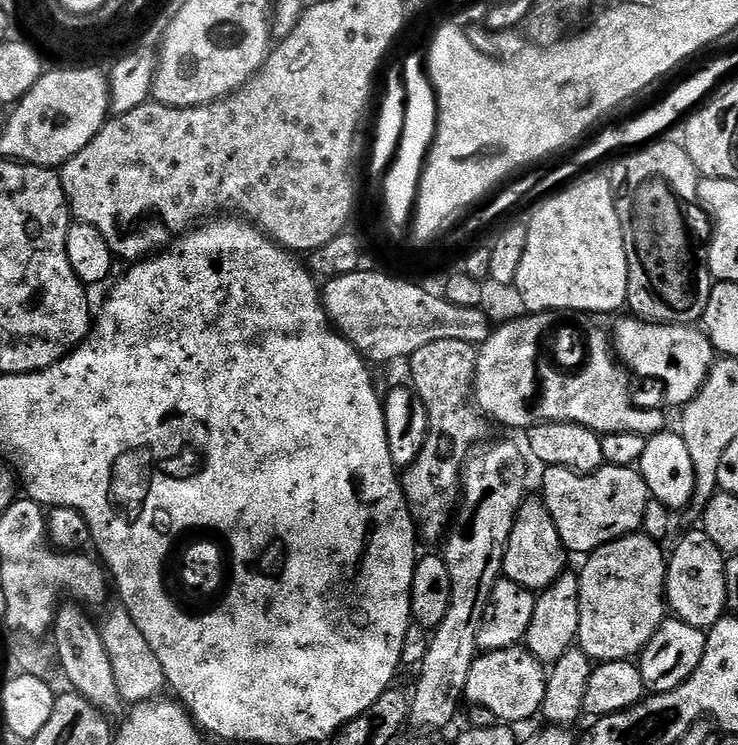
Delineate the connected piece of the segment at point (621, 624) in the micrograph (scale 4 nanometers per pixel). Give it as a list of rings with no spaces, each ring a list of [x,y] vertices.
[[[629,534],[621,540],[603,544],[587,557],[580,578],[580,635],[578,646],[593,662],[606,660],[632,660],[654,638],[666,619],[666,581],[668,566],[666,552],[655,540],[643,534]]]

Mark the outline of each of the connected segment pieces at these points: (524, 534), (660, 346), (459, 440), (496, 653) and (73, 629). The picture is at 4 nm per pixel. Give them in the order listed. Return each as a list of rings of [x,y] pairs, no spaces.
[[[525,499],[524,503],[520,505],[512,533],[508,539],[504,555],[503,575],[507,579],[518,582],[518,586],[539,594],[549,588],[566,571],[564,556],[566,557],[566,549],[543,499]]]
[[[627,318],[620,320],[610,331],[612,347],[619,359],[633,373],[649,376],[664,383],[664,396],[675,406],[688,404],[698,394],[712,369],[717,352],[708,341],[708,335],[691,324],[655,324],[653,320]]]
[[[443,340],[422,346],[422,350],[410,358],[410,384],[428,411],[428,437],[416,461],[403,473],[402,483],[408,508],[423,539],[425,536],[428,540],[439,541],[447,533],[458,507],[464,461],[477,445],[489,439],[489,421],[472,401],[477,351],[474,344]]]
[[[523,646],[480,652],[474,666],[470,666],[464,700],[472,706],[486,707],[505,725],[517,726],[523,720],[537,719],[540,716],[540,707],[546,698],[547,681],[545,665]]]
[[[64,602],[56,609],[56,620],[50,629],[50,639],[56,644],[58,668],[64,671],[64,676],[69,680],[71,691],[86,698],[97,709],[109,718],[116,718],[120,711],[125,711],[126,705],[122,694],[118,692],[118,681],[114,678],[114,666],[110,666],[110,654],[106,654],[106,642],[102,642],[102,634],[97,621],[91,620],[84,612],[85,609],[76,602]]]

